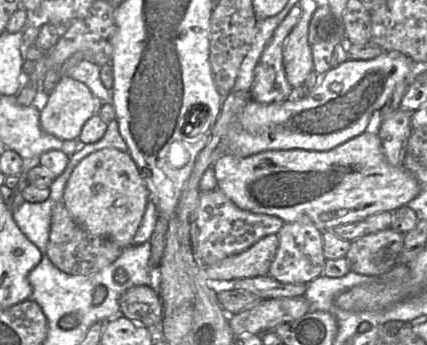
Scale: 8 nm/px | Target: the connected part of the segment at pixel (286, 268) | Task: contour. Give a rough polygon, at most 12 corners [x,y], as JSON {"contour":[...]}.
{"contour":[[284,223],[269,276],[307,284],[323,275],[322,231]]}

